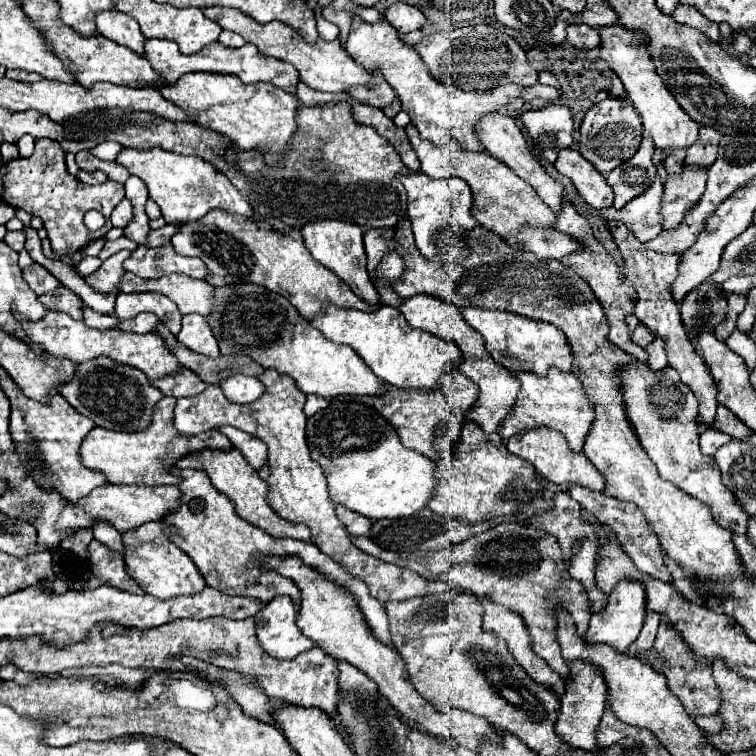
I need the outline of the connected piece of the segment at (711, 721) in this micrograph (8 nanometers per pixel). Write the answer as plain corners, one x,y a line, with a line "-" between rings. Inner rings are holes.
712,714
712,716
698,716
696,718
696,724
700,724
700,728
702,730
706,730
708,734
720,734
724,728
724,722
722,722
722,718
718,718
716,714

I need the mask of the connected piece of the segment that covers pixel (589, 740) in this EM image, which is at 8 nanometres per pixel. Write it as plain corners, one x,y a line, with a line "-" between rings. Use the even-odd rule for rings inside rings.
574,660
570,662
570,674
572,680
566,684
566,692
560,700
560,716
556,722
556,730
558,734
572,746
576,748
584,748
584,750
594,750
594,734
596,734
596,726
602,718
604,706
606,706
606,694
608,694
608,684
604,680
602,670
598,670
598,666
592,666
584,660

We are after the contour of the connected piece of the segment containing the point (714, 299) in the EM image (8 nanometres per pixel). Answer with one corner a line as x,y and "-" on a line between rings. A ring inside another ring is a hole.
704,282
702,286
694,288
682,304
682,322
688,328
690,334
696,332
700,326
716,326
724,312
726,312
726,300
710,282

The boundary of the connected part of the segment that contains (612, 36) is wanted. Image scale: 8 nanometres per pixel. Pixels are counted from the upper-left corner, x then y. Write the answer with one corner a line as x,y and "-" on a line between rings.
602,26
600,28
600,58
604,58
610,64
610,70
622,80
628,98
634,102
634,108
642,120
642,126
646,134
654,140
658,148
670,148
670,158
664,160
664,168
668,174
676,174
684,166
686,148
692,146
692,142
698,138
698,124
686,116
682,106
678,106
676,98
670,94
662,78
658,78
654,70
654,62
650,54
646,54
648,36
642,30
628,30
624,26

